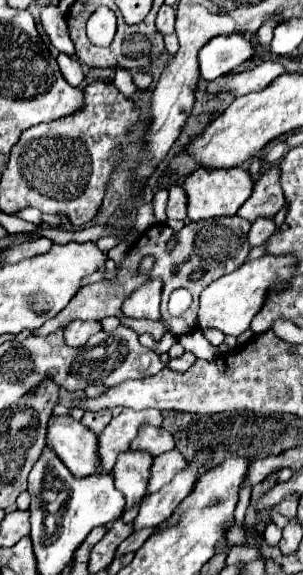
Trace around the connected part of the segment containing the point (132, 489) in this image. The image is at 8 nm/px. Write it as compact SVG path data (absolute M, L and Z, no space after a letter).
M126 450L118 454L118 460L114 464L114 484L116 488L126 496L130 510L136 502L142 502L148 494L148 474L152 466L152 454L142 450Z

